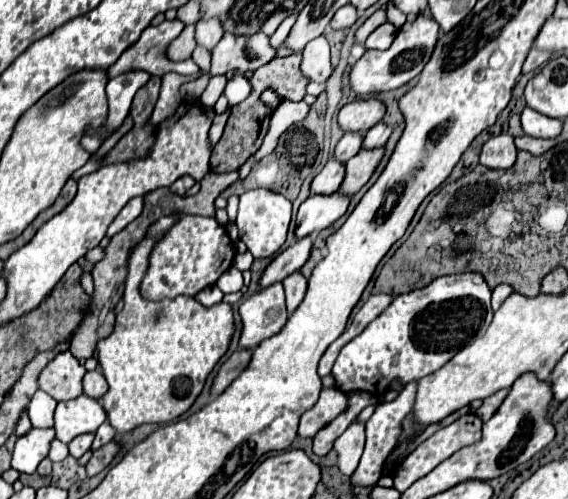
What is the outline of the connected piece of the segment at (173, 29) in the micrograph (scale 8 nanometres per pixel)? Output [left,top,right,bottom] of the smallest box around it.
[107,19,199,77]

